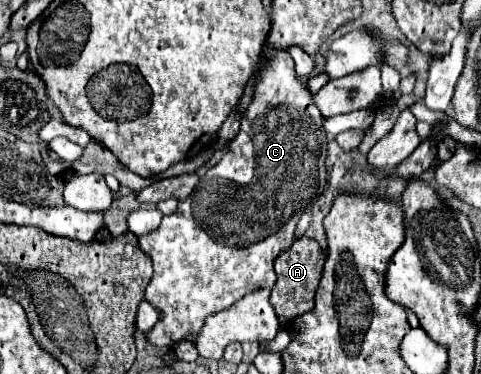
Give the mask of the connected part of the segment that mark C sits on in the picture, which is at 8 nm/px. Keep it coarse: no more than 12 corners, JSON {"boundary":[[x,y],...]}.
{"boundary":[[287,51],[191,197],[139,237],[149,345],[275,287],[327,189]]}

